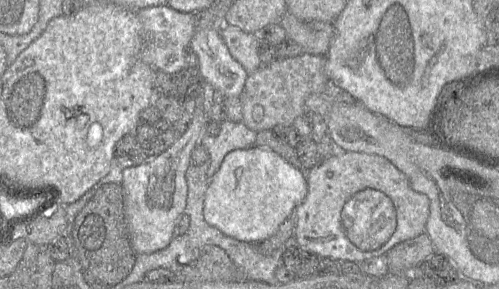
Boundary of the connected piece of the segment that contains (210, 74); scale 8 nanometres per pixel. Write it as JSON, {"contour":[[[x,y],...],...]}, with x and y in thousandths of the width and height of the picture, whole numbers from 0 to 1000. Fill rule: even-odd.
{"contour":[[[395,97],[381,163],[399,204],[399,242],[413,287],[451,336],[481,336],[497,253],[461,187],[437,100]]]}

